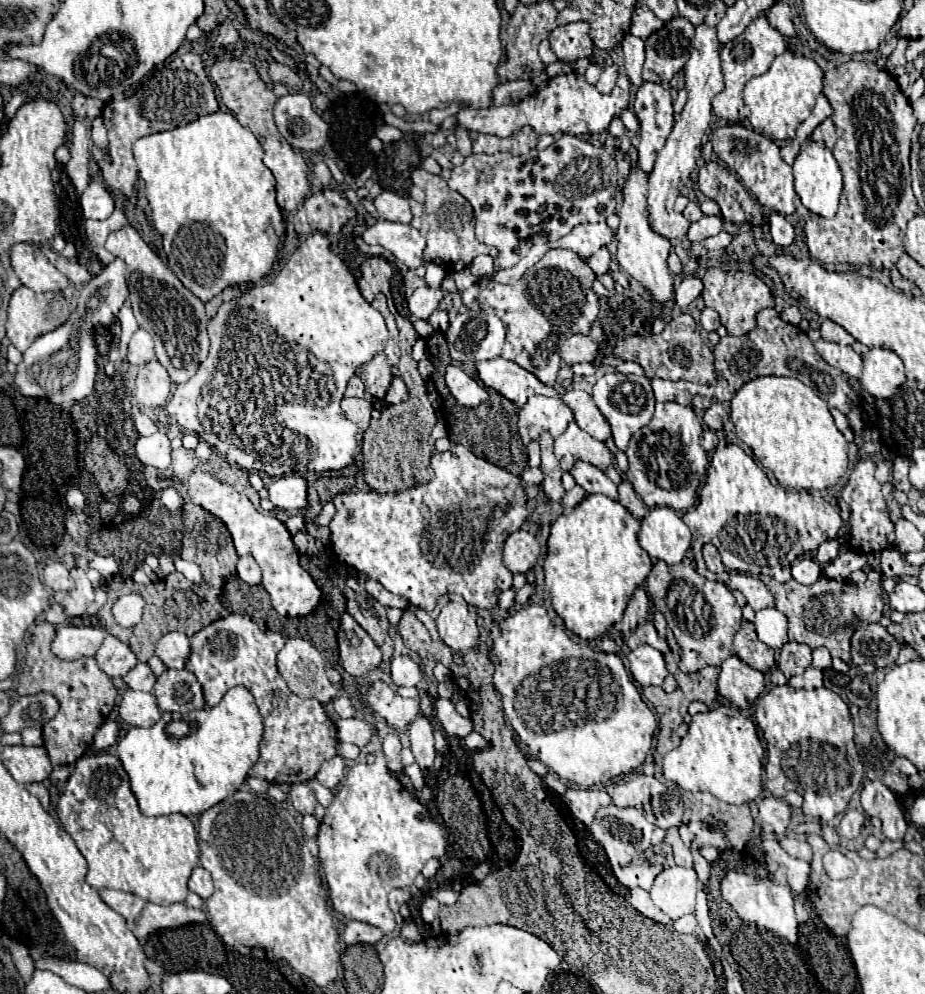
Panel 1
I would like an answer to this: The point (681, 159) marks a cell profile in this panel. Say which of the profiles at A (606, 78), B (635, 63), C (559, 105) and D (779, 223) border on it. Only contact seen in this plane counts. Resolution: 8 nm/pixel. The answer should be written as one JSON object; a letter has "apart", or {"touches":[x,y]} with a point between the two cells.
{"A":"apart","B":"apart","C":"apart","D":"apart"}

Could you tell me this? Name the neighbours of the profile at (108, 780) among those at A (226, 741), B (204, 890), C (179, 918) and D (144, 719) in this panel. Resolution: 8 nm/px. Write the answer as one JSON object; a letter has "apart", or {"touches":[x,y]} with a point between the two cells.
{"A":{"touches":[136,797]},"B":{"touches":[189,876]},"C":{"touches":[163,904]},"D":"apart"}

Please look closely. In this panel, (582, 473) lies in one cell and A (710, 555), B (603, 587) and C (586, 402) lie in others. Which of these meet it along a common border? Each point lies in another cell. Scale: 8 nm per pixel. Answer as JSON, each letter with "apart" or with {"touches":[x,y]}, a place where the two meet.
{"A":"apart","B":{"touches":[604,496]},"C":"apart"}

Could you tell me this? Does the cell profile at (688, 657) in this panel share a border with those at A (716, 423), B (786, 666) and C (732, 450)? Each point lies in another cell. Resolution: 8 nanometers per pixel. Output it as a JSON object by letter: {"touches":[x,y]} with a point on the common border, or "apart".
{"A":"apart","B":"apart","C":{"touches":[699,572]}}

